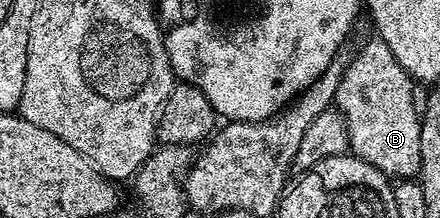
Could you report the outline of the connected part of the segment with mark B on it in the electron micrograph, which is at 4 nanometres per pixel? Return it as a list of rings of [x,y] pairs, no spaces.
[[[372,37],[352,60],[347,60],[334,104],[335,110],[344,116],[351,154],[374,165],[383,175],[395,177],[397,180],[410,179],[420,174],[422,115],[418,110],[418,99],[416,103],[415,97],[412,96],[412,87],[414,88],[412,76],[406,73],[406,69],[402,69],[402,65],[398,65],[394,53],[390,53],[390,49],[379,37]]]

